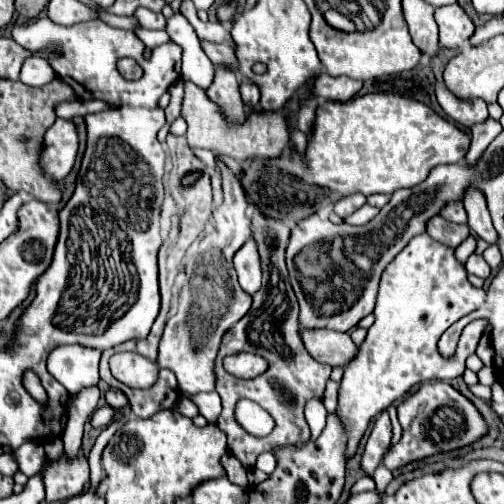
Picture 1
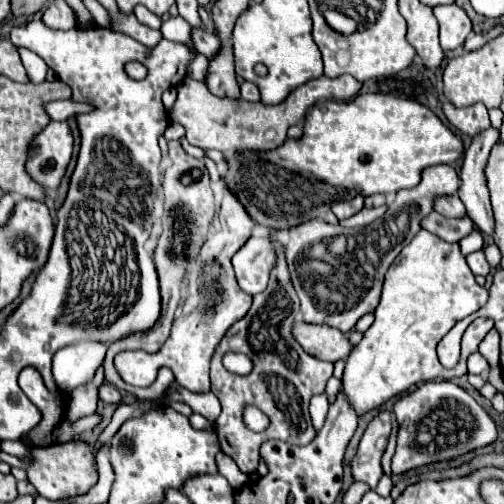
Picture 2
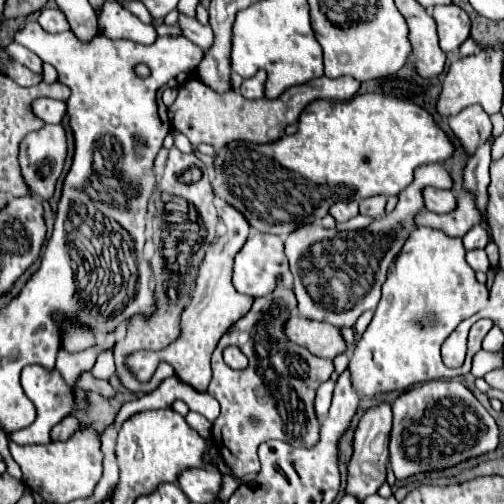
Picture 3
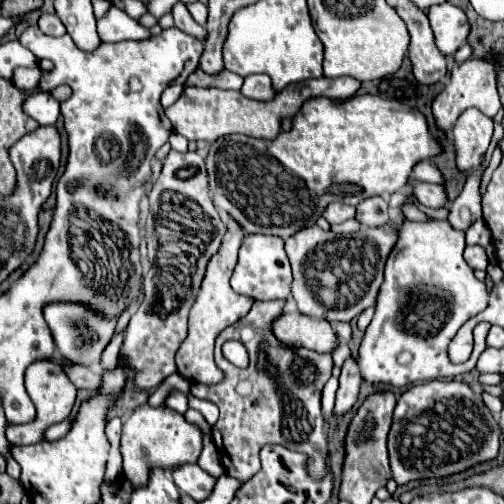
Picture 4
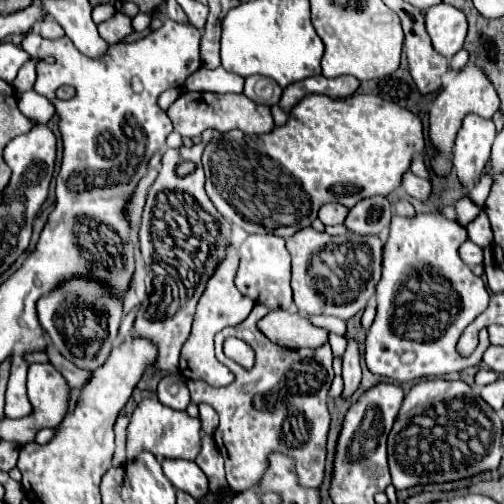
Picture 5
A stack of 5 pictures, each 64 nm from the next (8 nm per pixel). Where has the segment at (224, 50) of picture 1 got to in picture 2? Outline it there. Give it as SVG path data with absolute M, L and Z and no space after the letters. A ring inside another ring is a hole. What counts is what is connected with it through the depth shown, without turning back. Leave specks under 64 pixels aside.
M192 28L190 36L192 36L192 42L194 42L194 48L204 56L212 56L220 48L220 40L204 28Z

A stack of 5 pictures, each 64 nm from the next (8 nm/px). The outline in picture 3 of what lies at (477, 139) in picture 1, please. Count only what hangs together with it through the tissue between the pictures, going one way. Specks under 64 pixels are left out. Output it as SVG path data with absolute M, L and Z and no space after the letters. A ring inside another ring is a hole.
M490 140L472 156L468 158L466 170L464 170L464 188L476 194L476 206L482 212L482 220L484 220L484 208L486 208L486 188L488 188L488 168L490 168Z

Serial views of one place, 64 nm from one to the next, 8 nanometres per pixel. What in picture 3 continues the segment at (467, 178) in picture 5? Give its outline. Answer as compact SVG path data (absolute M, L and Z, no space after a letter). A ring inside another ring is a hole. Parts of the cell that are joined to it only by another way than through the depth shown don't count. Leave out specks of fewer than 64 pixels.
M480 106L464 108L460 114L448 118L448 124L462 144L466 158L476 152L476 148L480 148L480 144L484 144L484 140L488 140L492 134L492 122Z

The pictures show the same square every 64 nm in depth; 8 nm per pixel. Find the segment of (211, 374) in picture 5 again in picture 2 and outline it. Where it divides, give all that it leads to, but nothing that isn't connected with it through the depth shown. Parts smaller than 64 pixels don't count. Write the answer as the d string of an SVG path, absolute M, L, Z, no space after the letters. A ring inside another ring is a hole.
M232 192L224 194L222 206L218 210L218 222L220 222L220 230L208 238L208 244L204 244L204 252L200 252L200 260L204 260L204 268L210 270L190 266L188 270L190 296L184 300L182 312L174 318L172 336L168 338L168 342L156 354L132 350L132 352L120 352L114 358L116 370L120 372L124 382L132 386L150 386L156 378L158 368L168 366L184 388L192 392L210 390L210 358L214 354L214 348L218 346L226 330L234 322L244 318L252 306L252 296L244 294L236 284L230 260L240 250L240 246L244 246L244 242L250 238L254 222L248 218L244 206L234 198ZM204 280L212 280L212 288L208 288Z

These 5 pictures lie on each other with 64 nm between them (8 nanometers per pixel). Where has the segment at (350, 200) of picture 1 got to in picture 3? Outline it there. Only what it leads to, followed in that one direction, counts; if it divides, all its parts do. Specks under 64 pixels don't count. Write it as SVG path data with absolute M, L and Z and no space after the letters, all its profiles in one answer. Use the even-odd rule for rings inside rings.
M338 202L330 208L330 214L334 216L336 222L344 222L344 220L350 220L358 214L358 204L356 202Z

